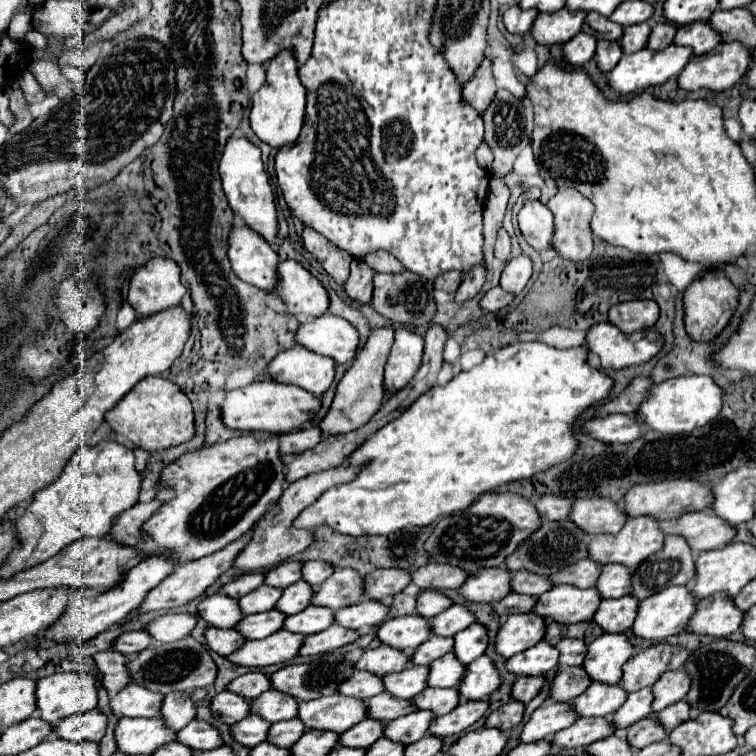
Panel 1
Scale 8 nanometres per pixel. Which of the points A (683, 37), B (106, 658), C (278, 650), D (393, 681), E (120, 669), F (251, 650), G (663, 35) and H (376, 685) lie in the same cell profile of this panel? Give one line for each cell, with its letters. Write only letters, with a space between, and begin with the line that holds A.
A
B E
C F
D
G
H

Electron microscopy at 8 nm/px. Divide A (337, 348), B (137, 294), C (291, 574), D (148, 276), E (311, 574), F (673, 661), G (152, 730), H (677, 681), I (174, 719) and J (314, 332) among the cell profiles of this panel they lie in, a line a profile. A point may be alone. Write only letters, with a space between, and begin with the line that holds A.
A J
B D
C
E
F
G
H
I

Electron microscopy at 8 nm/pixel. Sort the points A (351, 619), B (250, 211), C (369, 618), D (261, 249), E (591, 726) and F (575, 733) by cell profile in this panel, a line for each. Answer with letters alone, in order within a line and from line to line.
A C
B
D
E F

